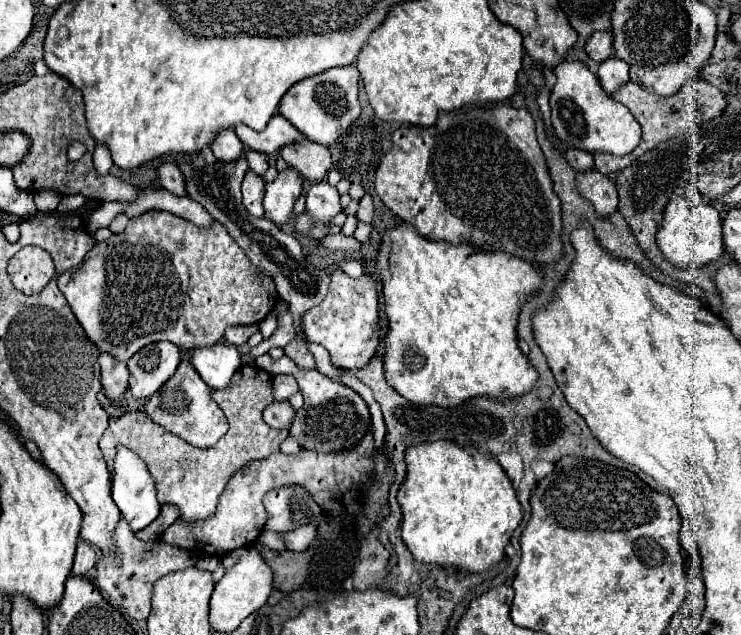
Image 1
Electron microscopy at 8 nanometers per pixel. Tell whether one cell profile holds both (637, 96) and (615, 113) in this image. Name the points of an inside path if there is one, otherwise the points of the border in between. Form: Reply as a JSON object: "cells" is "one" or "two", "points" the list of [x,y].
{"cells":"two","points":[[639,145],[641,140],[640,123],[634,118],[630,110],[621,102],[615,101],[612,95]]}

